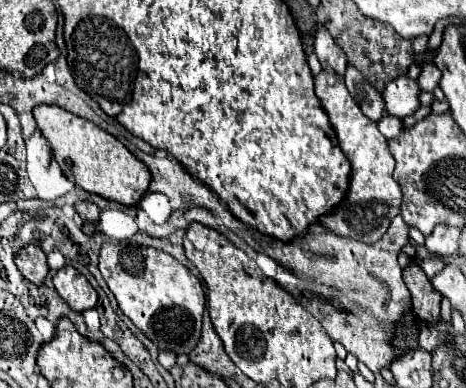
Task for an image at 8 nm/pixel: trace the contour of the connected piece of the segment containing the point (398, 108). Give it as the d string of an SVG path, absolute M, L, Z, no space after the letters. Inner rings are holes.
M401 75L389 81L389 85L383 91L385 109L389 111L389 115L395 115L395 117L413 115L415 109L419 107L419 93L421 89L417 81L409 79L407 75Z

